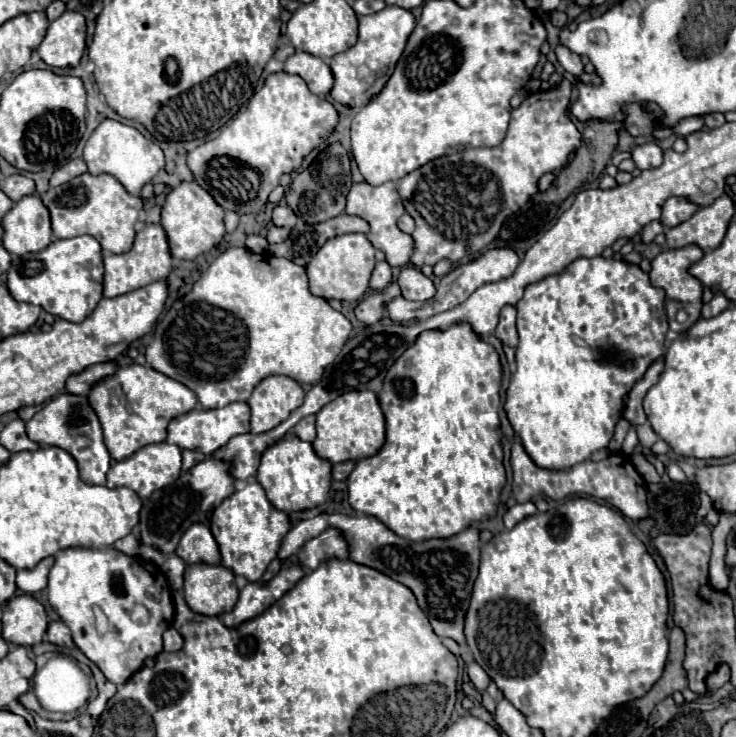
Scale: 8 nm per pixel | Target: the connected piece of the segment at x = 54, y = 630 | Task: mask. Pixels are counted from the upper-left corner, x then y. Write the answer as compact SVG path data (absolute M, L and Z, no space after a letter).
M60 620L58 622L50 622L48 632L46 632L46 640L56 644L56 646L60 646L60 648L72 648L74 646L68 626L64 622L60 622Z

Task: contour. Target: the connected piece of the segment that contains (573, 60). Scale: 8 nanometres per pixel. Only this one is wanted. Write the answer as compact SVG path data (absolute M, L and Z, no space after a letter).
M562 44L556 46L556 58L558 58L560 66L562 66L566 72L578 76L582 82L598 84L598 76L596 76L596 74L586 74L586 72L584 72L584 66L582 66L582 62L580 62L580 56L574 54L574 52L570 52L566 46L562 46Z

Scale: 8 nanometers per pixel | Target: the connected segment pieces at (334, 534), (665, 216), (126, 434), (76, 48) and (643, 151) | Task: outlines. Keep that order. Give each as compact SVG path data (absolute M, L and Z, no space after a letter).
M328 528L320 536L308 540L296 554L296 562L312 570L318 568L318 564L328 558L340 558L340 560L348 558L348 544L336 528Z
M672 196L670 200L666 200L664 208L662 208L662 218L660 222L666 226L666 228L674 228L682 222L686 222L694 212L698 210L696 204L692 204L690 200L682 198L682 196Z
M140 364L118 368L112 376L98 380L90 388L86 398L100 420L104 444L110 450L110 456L118 462L132 456L146 444L166 440L168 422L180 414L194 410L198 404L198 398L194 396L194 392L190 392L190 388L150 366Z
M66 10L56 18L42 44L38 46L40 58L52 68L78 66L86 48L86 20L80 12Z
M648 142L648 144L642 144L642 146L636 146L632 150L632 158L636 162L636 166L640 170L648 170L648 168L656 168L662 164L662 150L658 144L654 142Z

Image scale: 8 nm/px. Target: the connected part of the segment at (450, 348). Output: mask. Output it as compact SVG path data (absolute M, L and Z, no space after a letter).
M456 324L444 332L422 332L394 362L378 394L386 416L386 442L378 454L358 460L348 476L348 502L352 510L378 518L394 534L412 542L450 538L472 522L496 516L496 504L506 484L498 420L500 380L502 366L498 354L482 338L474 336L468 324Z

